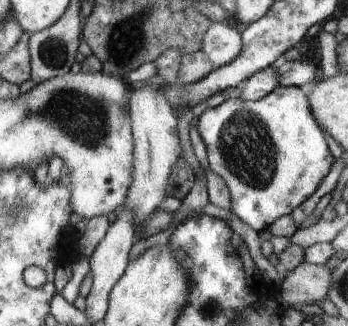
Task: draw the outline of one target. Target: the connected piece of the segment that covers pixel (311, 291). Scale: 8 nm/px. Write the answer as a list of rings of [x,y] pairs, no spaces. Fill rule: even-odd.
[[[300,264],[282,277],[281,296],[290,305],[324,301],[332,286],[331,275],[325,265]]]

